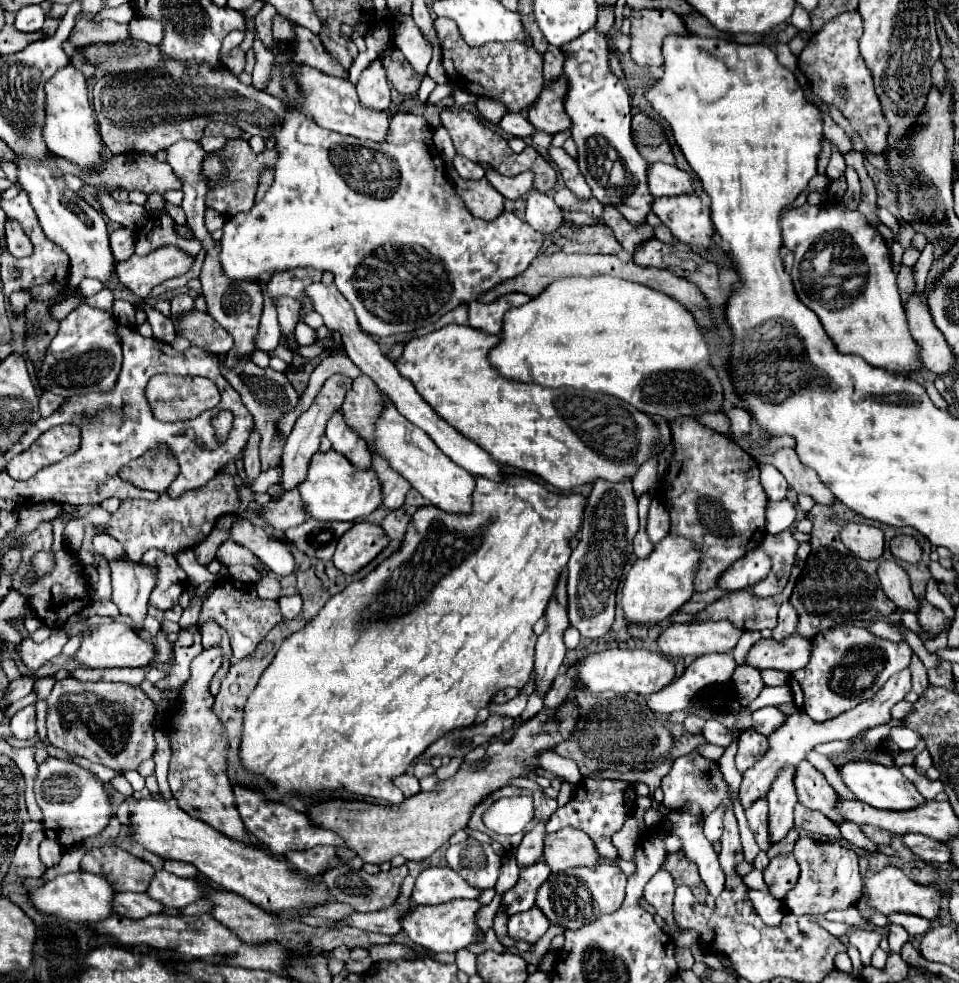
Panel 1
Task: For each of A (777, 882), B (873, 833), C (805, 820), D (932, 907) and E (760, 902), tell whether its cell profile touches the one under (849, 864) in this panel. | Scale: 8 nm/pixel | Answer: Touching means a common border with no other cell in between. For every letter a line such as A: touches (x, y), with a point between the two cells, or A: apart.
A: touches (798, 876)
B: apart
C: touches (822, 838)
D: touches (862, 887)
E: touches (785, 906)

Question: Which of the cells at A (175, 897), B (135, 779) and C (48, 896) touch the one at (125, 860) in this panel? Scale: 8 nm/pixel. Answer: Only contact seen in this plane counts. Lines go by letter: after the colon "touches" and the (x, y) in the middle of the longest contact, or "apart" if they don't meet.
A: touches (150, 881)
B: apart
C: touches (101, 875)

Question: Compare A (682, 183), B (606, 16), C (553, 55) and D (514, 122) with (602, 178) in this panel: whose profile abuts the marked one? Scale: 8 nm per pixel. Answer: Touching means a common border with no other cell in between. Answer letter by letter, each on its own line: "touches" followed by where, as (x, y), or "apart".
A: touches (647, 181)
B: touches (599, 33)
C: touches (563, 59)
D: apart

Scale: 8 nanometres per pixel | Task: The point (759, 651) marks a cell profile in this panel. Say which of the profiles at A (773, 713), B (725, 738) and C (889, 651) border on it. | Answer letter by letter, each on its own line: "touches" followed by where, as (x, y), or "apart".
A: apart
B: apart
C: touches (811, 650)

